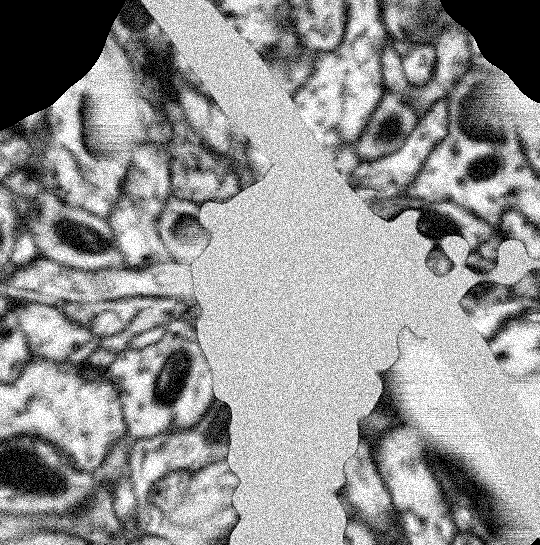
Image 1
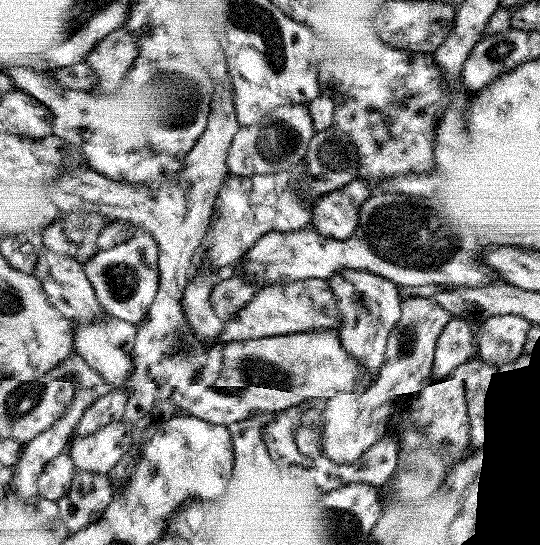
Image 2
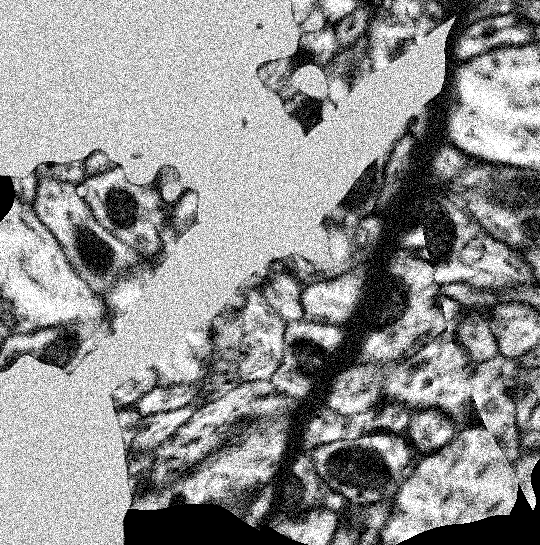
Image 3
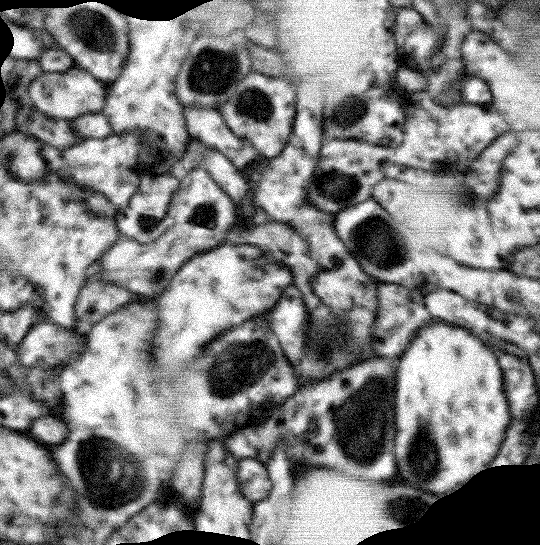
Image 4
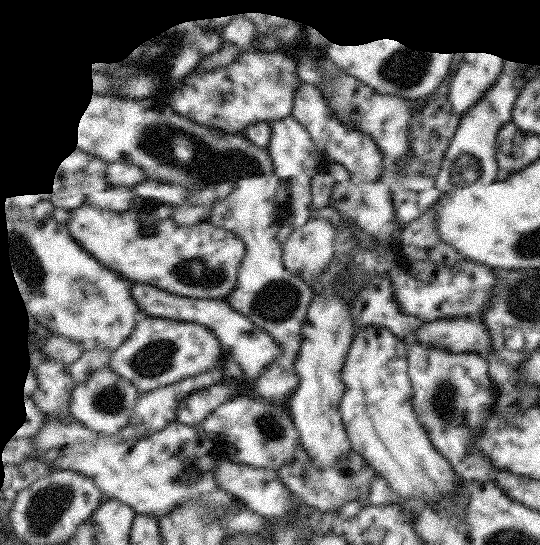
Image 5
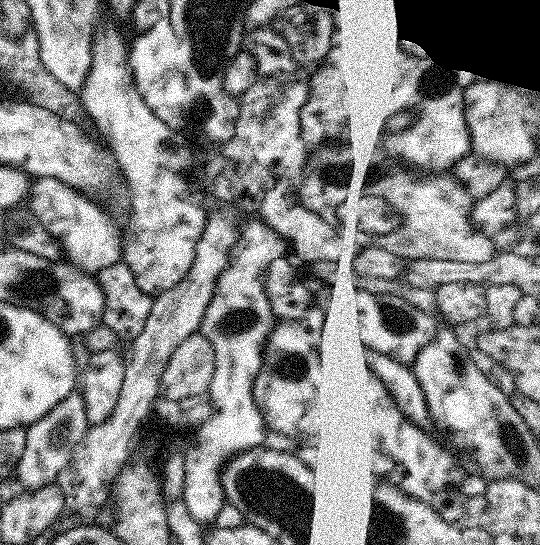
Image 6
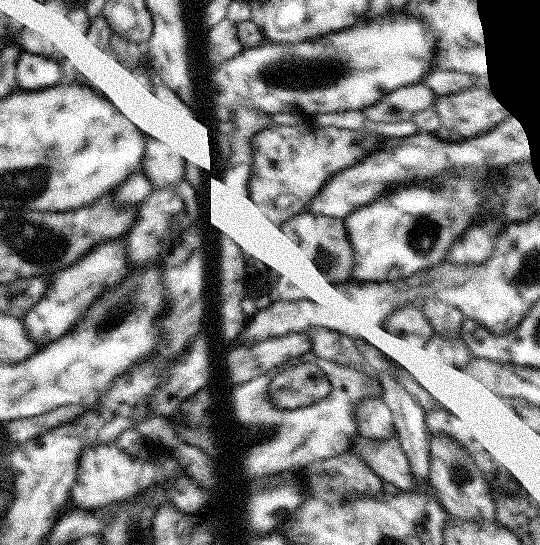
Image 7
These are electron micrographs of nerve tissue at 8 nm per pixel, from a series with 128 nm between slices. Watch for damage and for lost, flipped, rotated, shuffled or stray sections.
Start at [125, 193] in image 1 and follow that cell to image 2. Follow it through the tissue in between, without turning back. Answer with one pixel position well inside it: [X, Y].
[107, 346]

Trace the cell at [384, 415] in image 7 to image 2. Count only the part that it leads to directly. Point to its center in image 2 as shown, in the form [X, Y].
[56, 480]

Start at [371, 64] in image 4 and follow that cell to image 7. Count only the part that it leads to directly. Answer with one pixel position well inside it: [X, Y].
[290, 160]

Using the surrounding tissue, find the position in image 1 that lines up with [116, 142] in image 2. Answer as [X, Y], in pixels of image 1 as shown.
[329, 107]

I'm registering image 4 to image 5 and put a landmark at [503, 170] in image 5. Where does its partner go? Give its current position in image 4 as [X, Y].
[526, 331]

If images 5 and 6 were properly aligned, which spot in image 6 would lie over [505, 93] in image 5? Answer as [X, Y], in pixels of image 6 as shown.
[0, 502]

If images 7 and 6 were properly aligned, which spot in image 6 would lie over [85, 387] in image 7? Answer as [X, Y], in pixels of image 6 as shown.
[111, 164]

